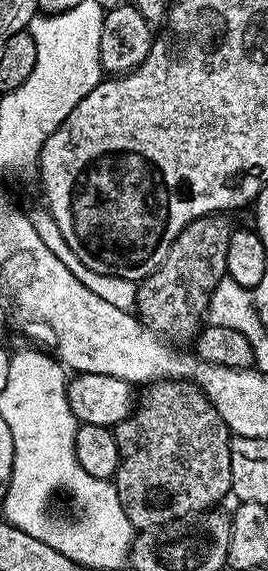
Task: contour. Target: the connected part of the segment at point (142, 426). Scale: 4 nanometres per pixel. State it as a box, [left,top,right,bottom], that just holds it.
[114,380,232,531]

